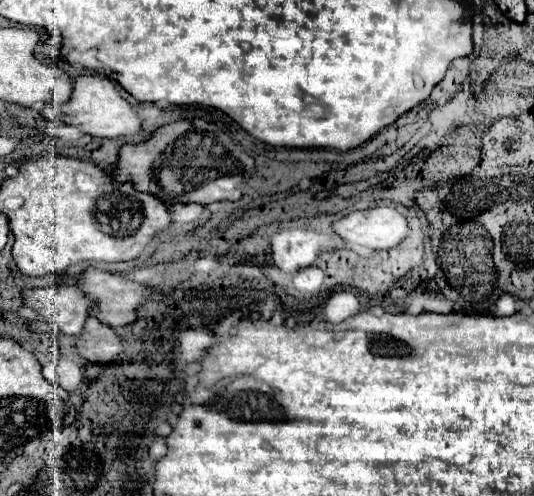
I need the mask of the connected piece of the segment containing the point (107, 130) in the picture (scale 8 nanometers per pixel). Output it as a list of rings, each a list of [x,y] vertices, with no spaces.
[[[78,76],[74,80],[72,98],[64,106],[48,104],[42,110],[42,114],[52,122],[66,122],[72,126],[82,126],[86,134],[98,136],[98,138],[110,138],[110,140],[120,138],[120,136],[132,138],[140,134],[142,130],[142,120],[138,112],[132,108],[132,104],[120,96],[114,82],[100,76]]]

